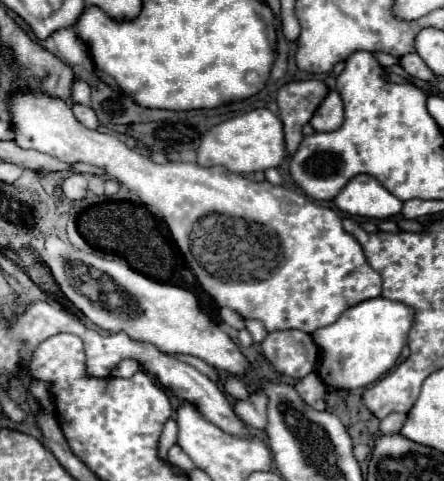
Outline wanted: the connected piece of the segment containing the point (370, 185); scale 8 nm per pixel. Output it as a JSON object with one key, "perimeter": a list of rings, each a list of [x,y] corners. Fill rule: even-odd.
{"perimeter":[[[357,174],[333,198],[341,212],[365,218],[391,218],[401,212],[403,202],[385,190],[373,176]]]}

